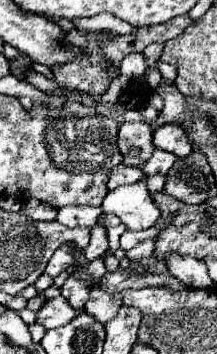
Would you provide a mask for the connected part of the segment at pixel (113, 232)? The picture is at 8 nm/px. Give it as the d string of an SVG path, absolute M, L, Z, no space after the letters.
M121 223L116 227L109 227L105 229L108 234L108 238L112 238L112 243L110 243L106 255L114 255L116 250L120 247L119 239L123 232L126 230L126 226L125 224Z

